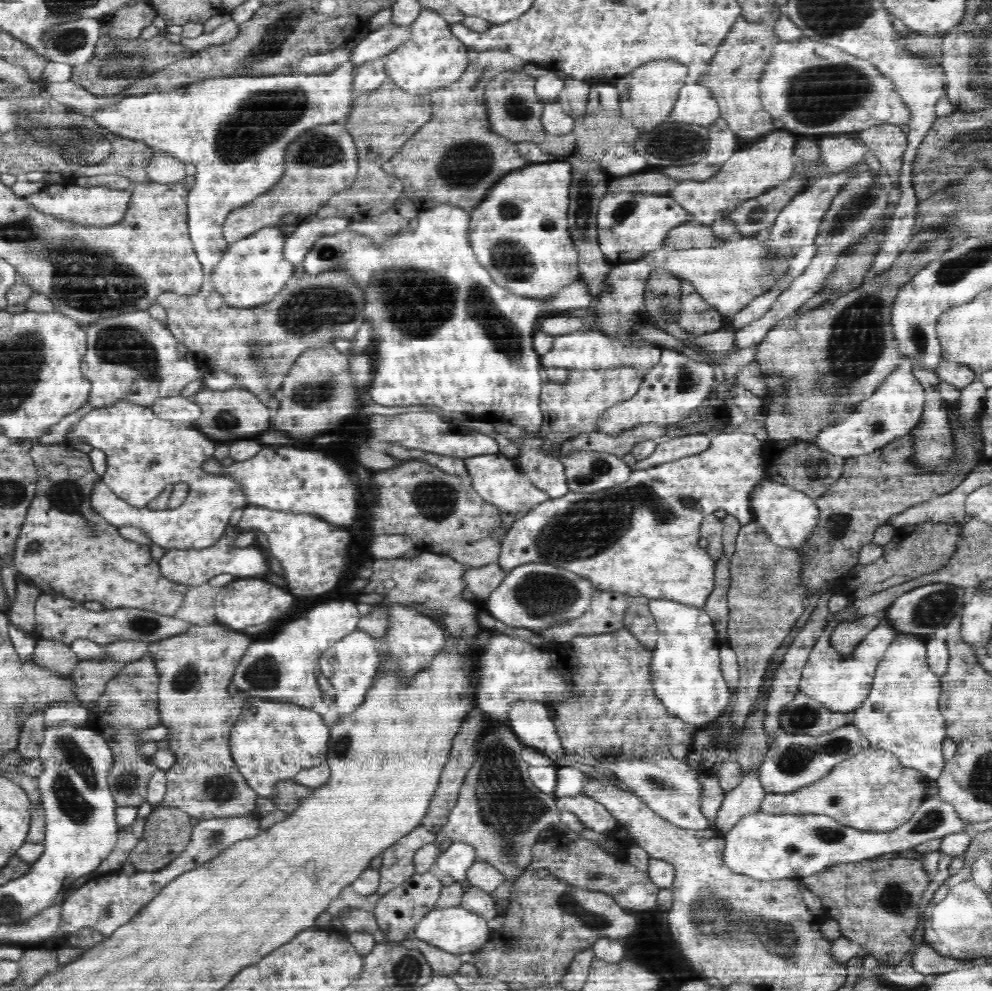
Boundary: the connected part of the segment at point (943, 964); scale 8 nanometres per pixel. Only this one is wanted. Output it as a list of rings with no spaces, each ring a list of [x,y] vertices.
[[[926,943],[916,946],[914,949],[912,966],[919,974],[924,975],[942,975],[965,969],[964,960],[952,960],[952,958],[936,952],[936,949]]]

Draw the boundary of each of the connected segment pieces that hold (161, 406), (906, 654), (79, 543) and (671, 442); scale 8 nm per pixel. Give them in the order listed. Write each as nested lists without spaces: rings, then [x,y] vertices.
[[[184,396],[159,398],[150,408],[162,420],[182,423],[185,426],[193,426],[201,415],[201,408]]]
[[[900,635],[888,646],[884,660],[876,667],[872,680],[869,697],[862,702],[860,708],[854,711],[855,724],[866,737],[870,747],[884,749],[899,758],[904,767],[926,775],[929,779],[936,780],[946,768],[942,742],[946,740],[946,723],[940,712],[940,677],[930,670],[926,661],[926,639]]]
[[[66,441],[62,444],[34,442],[30,458],[37,468],[38,482],[35,499],[28,508],[26,522],[20,528],[20,536],[15,544],[14,565],[18,572],[24,574],[42,593],[55,593],[82,603],[95,600],[106,609],[137,608],[175,616],[189,587],[164,578],[159,563],[152,559],[148,544],[142,545],[127,538],[124,540],[118,528],[110,526],[104,517],[92,509],[92,491],[103,477],[92,469],[88,453],[75,450],[71,443]]]
[[[664,434],[657,443],[656,450],[644,458],[644,460],[638,460],[633,468],[636,470],[644,470],[646,468],[652,468],[656,465],[664,464],[668,461],[678,460],[680,457],[692,456],[700,453],[708,448],[711,444],[709,434],[690,434],[690,436],[670,437]]]

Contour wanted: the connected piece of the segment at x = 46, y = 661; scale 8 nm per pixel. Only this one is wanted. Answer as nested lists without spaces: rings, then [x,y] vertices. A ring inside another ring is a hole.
[[[44,639],[37,640],[32,657],[42,668],[62,676],[74,671],[80,662],[70,645]]]

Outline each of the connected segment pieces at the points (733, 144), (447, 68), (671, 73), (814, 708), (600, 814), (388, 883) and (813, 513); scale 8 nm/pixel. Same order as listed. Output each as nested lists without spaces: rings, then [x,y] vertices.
[[[721,116],[709,125],[709,137],[710,149],[705,156],[708,164],[724,164],[739,148],[736,134]]]
[[[422,9],[410,26],[410,40],[386,54],[384,64],[389,79],[396,87],[411,95],[428,96],[432,90],[444,88],[462,78],[471,56],[470,48],[452,35],[450,24],[440,13]]]
[[[650,60],[638,66],[638,70],[618,80],[616,88],[620,92],[620,108],[624,119],[630,120],[640,132],[650,131],[669,120],[679,90],[689,81],[688,69],[678,60]]]
[[[803,692],[794,695],[794,698],[782,708],[780,720],[780,732],[793,735],[804,733],[810,737],[820,736],[848,725],[846,713],[832,712]]]
[[[560,796],[556,802],[560,812],[566,812],[566,810],[573,812],[587,828],[600,832],[600,834],[608,832],[616,824],[612,813],[603,804],[591,797]]]
[[[420,826],[404,835],[391,847],[385,848],[383,856],[379,858],[382,866],[378,868],[380,876],[377,893],[384,896],[414,876],[415,852],[432,842],[435,842],[435,834]]]
[[[766,474],[755,484],[755,488],[749,495],[749,504],[753,521],[764,526],[764,533],[768,533],[771,541],[782,548],[790,548],[794,551],[800,549],[806,538],[813,534],[820,517],[820,510],[807,494],[777,483]]]

